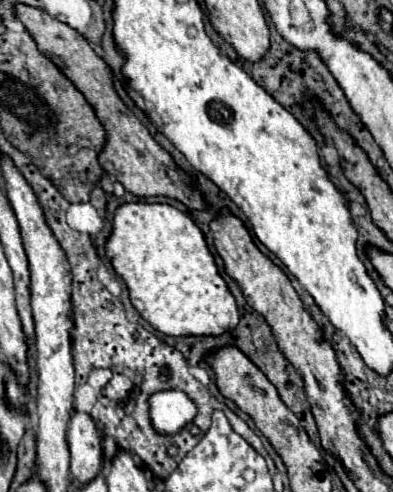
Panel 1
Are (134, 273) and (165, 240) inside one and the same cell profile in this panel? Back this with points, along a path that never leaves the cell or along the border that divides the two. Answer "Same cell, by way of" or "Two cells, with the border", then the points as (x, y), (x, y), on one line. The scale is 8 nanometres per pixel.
Same cell, by way of (141, 270)

